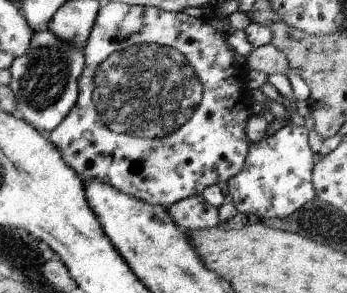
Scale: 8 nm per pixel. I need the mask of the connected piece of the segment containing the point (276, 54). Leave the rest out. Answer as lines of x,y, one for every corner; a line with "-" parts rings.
273,44
253,48
245,59
250,70
263,71
265,75
282,73
287,76
287,73
293,70
288,64
286,55

